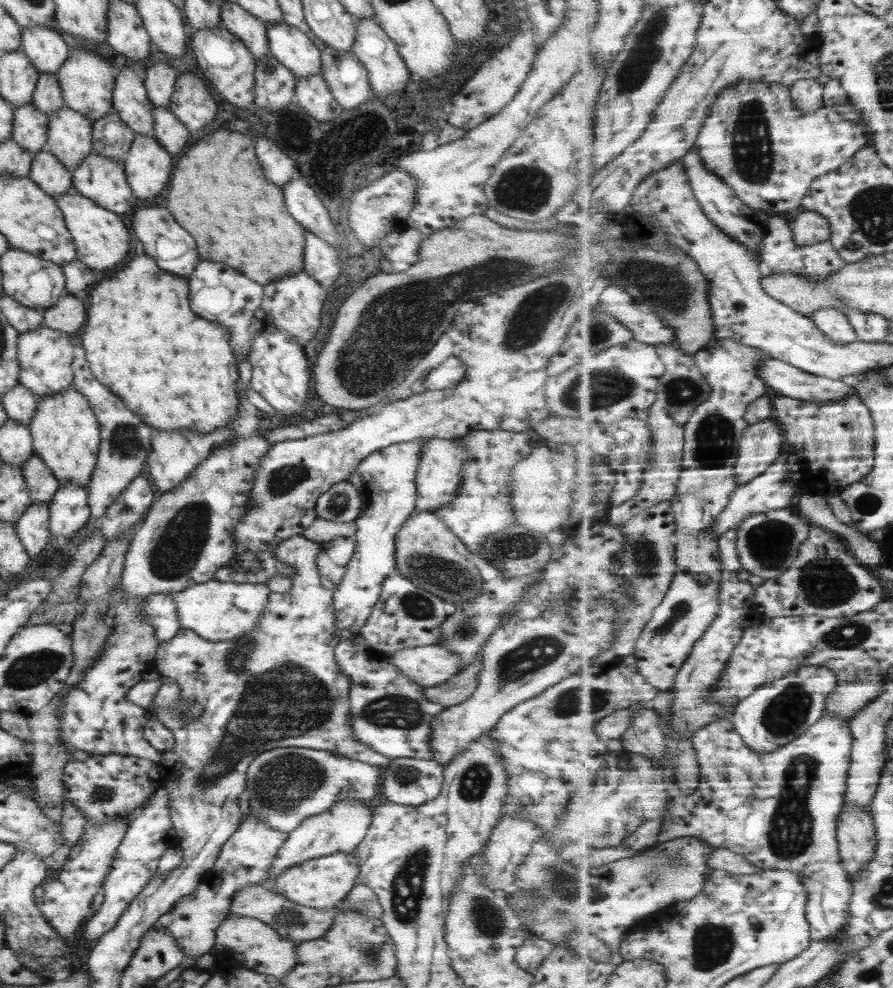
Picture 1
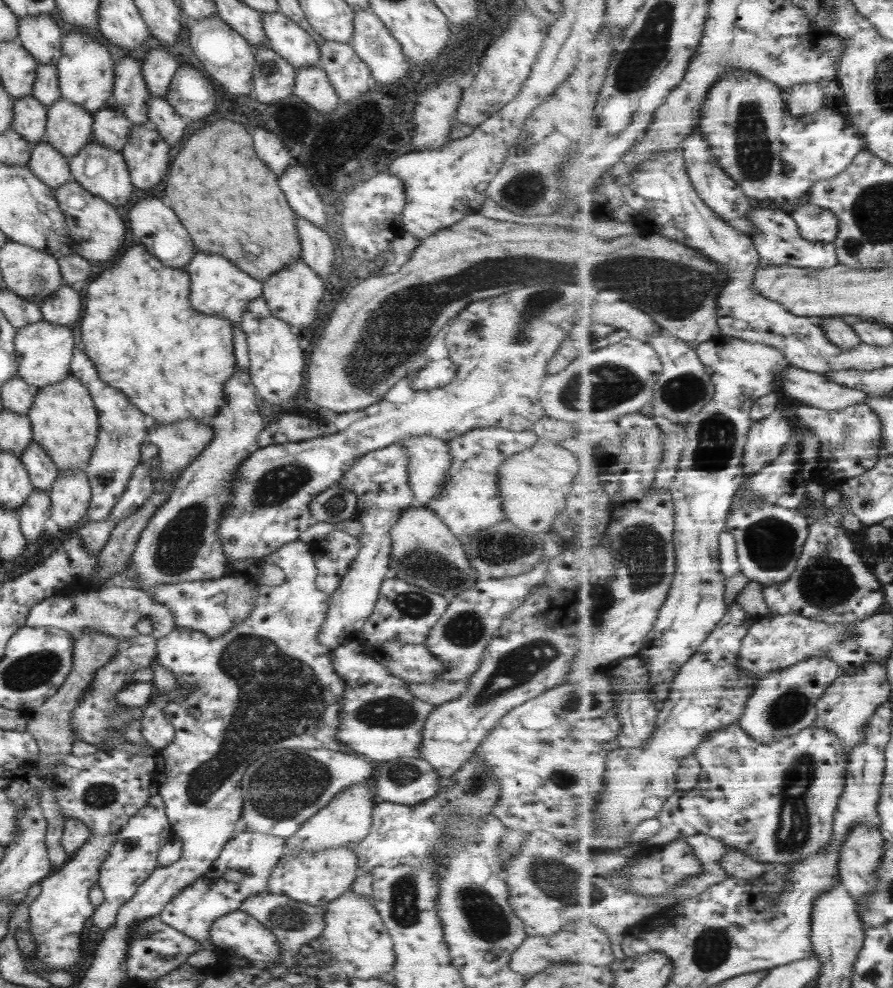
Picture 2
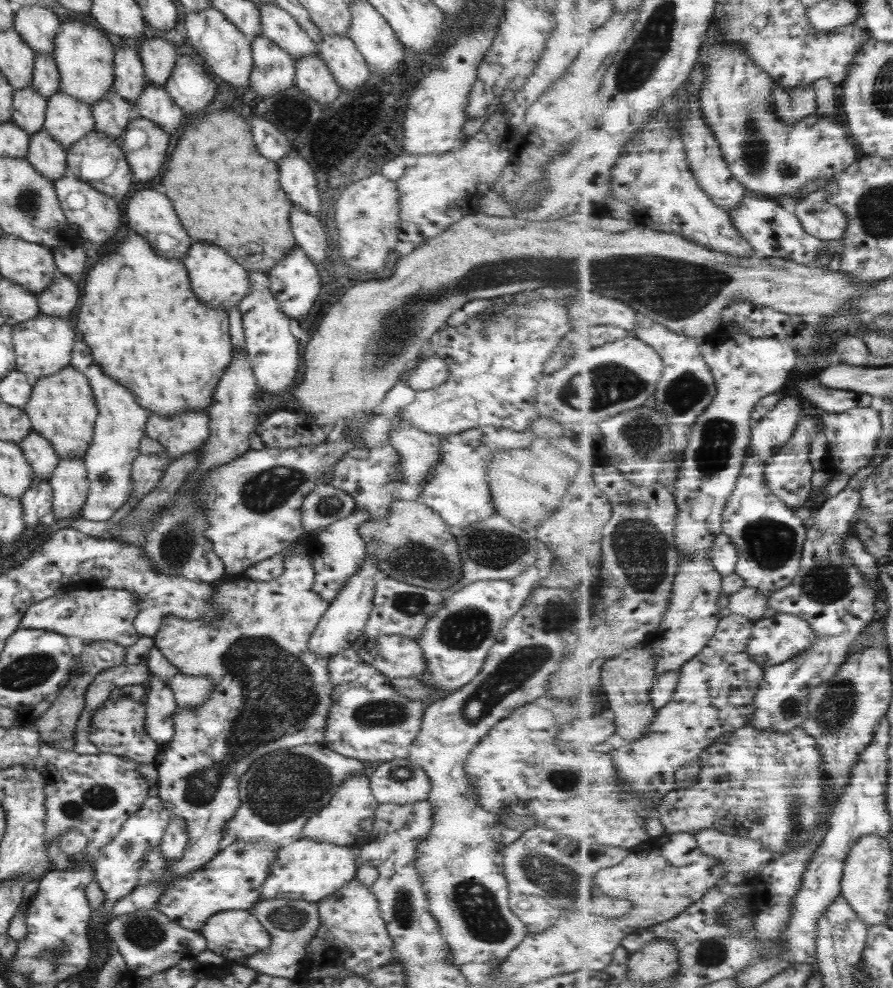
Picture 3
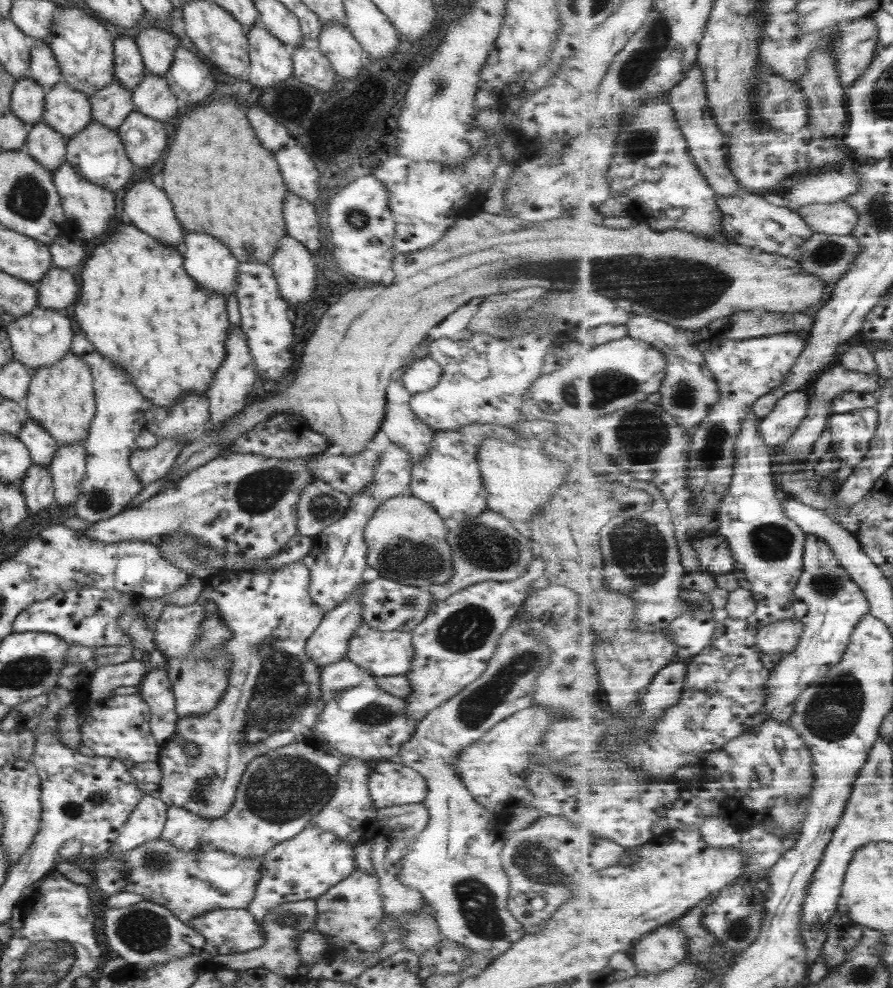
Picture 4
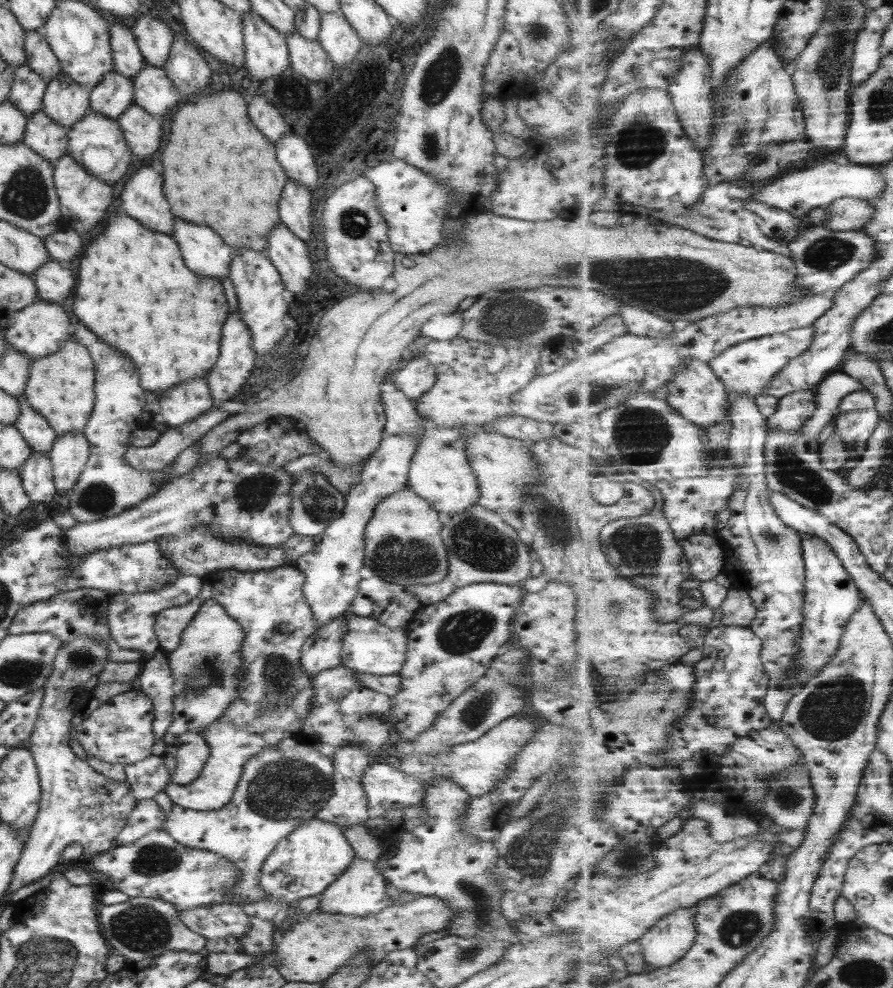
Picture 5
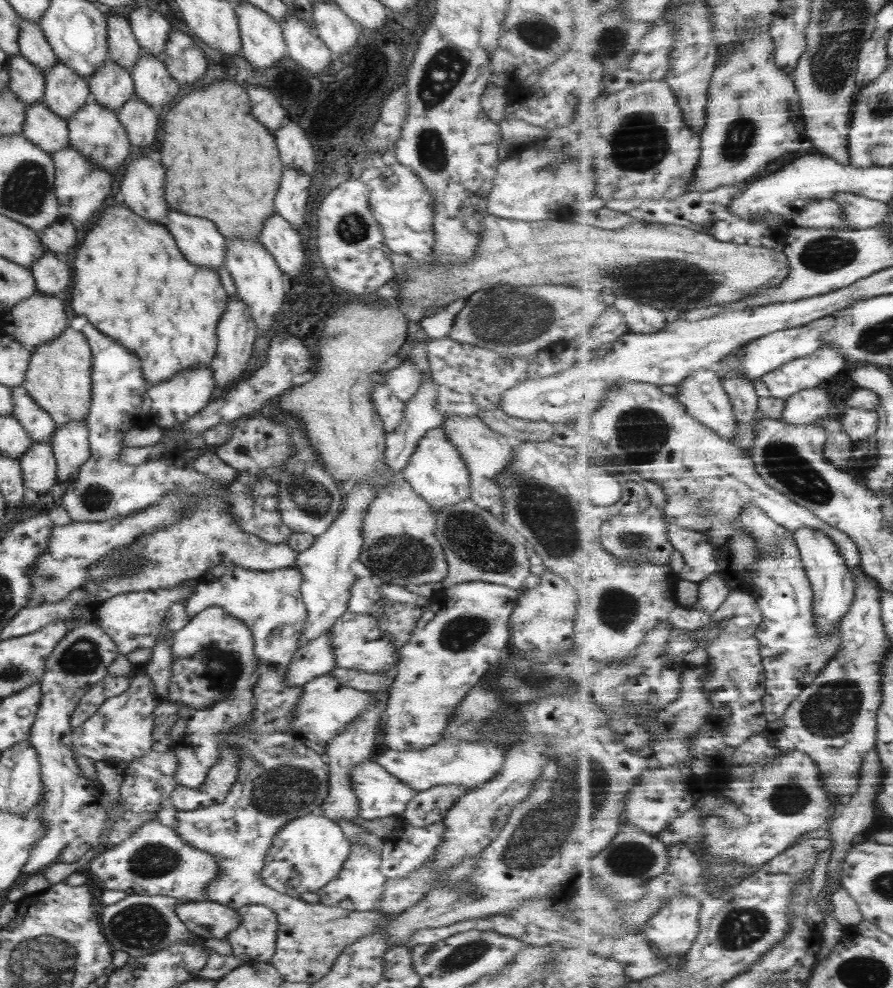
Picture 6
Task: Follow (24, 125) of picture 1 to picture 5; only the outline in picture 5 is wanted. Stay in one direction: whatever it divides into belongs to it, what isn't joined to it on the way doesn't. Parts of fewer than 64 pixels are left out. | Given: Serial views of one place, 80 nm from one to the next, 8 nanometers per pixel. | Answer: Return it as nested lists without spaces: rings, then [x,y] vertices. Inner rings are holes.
[[[20,64],[14,68],[13,82],[6,100],[28,117],[40,110],[45,87],[46,81],[41,76],[26,64]]]

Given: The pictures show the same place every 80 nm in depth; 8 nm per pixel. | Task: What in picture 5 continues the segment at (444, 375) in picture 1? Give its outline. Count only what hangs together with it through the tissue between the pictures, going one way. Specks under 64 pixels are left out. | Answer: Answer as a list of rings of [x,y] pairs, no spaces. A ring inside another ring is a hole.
[[[421,356],[409,357],[400,364],[397,370],[388,376],[393,386],[413,402],[420,394],[426,393],[433,382],[435,374],[434,366]]]

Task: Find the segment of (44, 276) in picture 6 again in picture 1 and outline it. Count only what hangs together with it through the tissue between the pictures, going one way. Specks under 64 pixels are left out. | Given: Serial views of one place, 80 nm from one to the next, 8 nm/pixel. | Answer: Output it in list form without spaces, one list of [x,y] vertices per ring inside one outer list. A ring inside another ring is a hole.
[[[66,292],[61,294],[55,305],[41,310],[41,313],[43,326],[69,334],[73,339],[74,332],[86,320],[82,303]]]

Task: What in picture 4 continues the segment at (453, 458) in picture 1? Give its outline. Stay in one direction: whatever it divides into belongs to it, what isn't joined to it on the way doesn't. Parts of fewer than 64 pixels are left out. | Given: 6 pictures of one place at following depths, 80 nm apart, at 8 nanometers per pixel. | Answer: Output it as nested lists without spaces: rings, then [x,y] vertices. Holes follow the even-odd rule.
[[[405,402],[389,404],[384,408],[385,422],[379,430],[385,433],[387,440],[398,444],[407,454],[410,464],[416,464],[426,455],[434,431],[421,422]]]

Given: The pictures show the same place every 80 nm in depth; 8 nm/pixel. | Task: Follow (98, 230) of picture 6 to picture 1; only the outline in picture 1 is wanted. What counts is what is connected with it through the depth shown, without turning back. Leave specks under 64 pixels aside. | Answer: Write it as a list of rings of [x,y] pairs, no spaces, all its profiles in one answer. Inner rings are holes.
[[[133,256],[123,268],[123,272],[117,272],[115,276],[101,280],[95,288],[93,285],[87,290],[89,296],[89,306],[85,311],[85,326],[79,337],[78,342],[83,347],[84,359],[88,362],[91,374],[97,382],[101,383],[105,389],[109,389],[117,398],[121,398],[127,406],[127,410],[131,410],[133,414],[137,414],[139,418],[147,418],[153,428],[157,430],[177,430],[178,428],[189,428],[191,432],[198,434],[209,434],[214,431],[222,431],[228,426],[228,420],[236,415],[236,406],[238,406],[237,393],[235,383],[237,383],[237,362],[232,355],[232,347],[228,343],[228,332],[220,324],[211,324],[211,322],[203,322],[201,318],[197,318],[189,308],[187,308],[188,280],[186,278],[173,278],[171,274],[161,272],[155,262],[149,256]]]

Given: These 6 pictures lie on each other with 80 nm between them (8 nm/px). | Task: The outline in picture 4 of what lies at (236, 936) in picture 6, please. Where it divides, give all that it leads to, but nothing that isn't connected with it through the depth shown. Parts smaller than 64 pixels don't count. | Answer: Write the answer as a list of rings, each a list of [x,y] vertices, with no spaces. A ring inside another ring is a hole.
[[[309,825],[293,838],[273,846],[273,849],[263,854],[260,868],[254,897],[245,908],[259,926],[267,909],[281,903],[316,899],[353,873],[354,850],[351,843],[337,838],[332,832],[323,832]]]

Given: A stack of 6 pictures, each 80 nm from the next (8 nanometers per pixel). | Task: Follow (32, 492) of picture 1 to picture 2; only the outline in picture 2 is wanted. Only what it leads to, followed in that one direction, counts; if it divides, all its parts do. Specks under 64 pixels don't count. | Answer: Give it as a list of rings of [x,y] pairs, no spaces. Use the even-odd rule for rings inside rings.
[[[31,440],[18,459],[23,463],[34,490],[48,493],[56,479],[57,467],[44,450]]]

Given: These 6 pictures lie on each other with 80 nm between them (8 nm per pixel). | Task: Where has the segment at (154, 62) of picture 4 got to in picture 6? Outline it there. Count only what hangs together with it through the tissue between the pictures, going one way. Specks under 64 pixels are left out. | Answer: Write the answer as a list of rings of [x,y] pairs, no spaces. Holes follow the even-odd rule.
[[[133,5],[126,18],[140,50],[161,57],[171,29],[166,19],[159,12],[144,5]]]

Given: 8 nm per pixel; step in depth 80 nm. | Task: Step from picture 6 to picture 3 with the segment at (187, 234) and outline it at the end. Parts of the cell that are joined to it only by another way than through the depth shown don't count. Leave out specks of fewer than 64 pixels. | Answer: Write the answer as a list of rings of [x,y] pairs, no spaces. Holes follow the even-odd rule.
[[[193,242],[187,250],[187,256],[181,259],[189,284],[199,303],[211,309],[223,309],[227,312],[231,307],[238,307],[239,301],[250,292],[250,282],[245,270],[238,266],[221,248]]]

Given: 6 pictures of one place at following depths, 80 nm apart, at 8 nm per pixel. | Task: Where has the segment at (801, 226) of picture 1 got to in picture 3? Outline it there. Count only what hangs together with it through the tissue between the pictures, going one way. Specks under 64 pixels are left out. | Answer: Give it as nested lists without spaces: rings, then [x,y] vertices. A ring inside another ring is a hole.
[[[815,197],[799,198],[795,213],[803,229],[823,241],[842,239],[849,226],[844,210]]]

